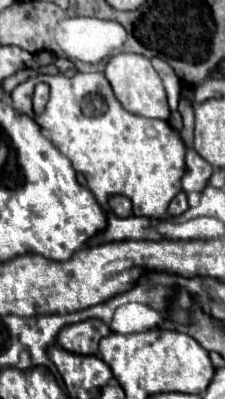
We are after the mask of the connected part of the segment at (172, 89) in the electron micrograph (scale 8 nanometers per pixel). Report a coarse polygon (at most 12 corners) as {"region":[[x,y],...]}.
{"region":[[163,59],[153,67],[163,79],[169,107],[175,111],[181,97],[181,81]]}

